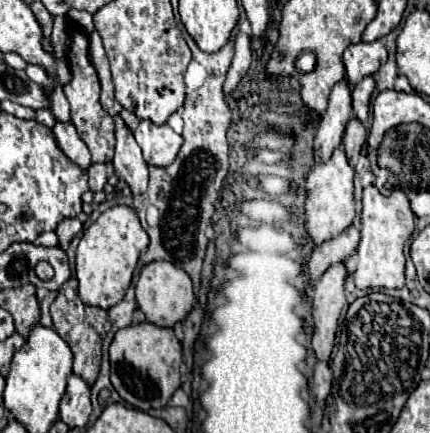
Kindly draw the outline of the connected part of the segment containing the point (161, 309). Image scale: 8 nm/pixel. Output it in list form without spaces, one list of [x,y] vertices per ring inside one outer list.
[[[155,260],[155,262],[145,264],[139,272],[135,292],[137,292],[137,304],[145,312],[147,320],[151,324],[169,326],[169,328],[175,322],[183,320],[191,312],[193,300],[195,300],[193,284],[191,284],[191,278],[187,276],[187,272],[177,268],[173,262],[167,262],[167,260]]]

